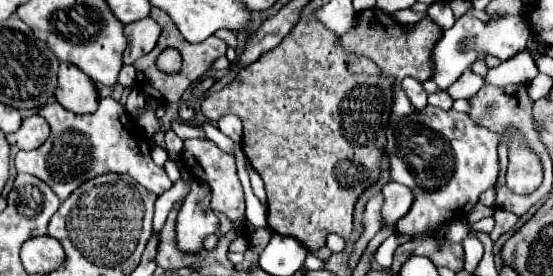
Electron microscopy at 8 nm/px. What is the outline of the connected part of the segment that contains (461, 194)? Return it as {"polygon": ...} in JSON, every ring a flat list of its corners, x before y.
{"polygon":[[394,87,394,107,390,113,386,137,388,137,386,155,390,157,392,181,398,181,398,183,414,189,412,209,408,211,408,215,402,221,398,221,400,233,416,233,416,237,424,239,422,231,428,229,430,225,452,223,452,221,464,219,470,213,470,209,478,203,480,193,496,183,498,135,494,135,492,131,486,131,486,127,476,125,468,113,458,113,454,109,442,111,432,105,428,105,424,111,414,111,414,107,410,107,410,101,406,101,404,91,400,87]]}

